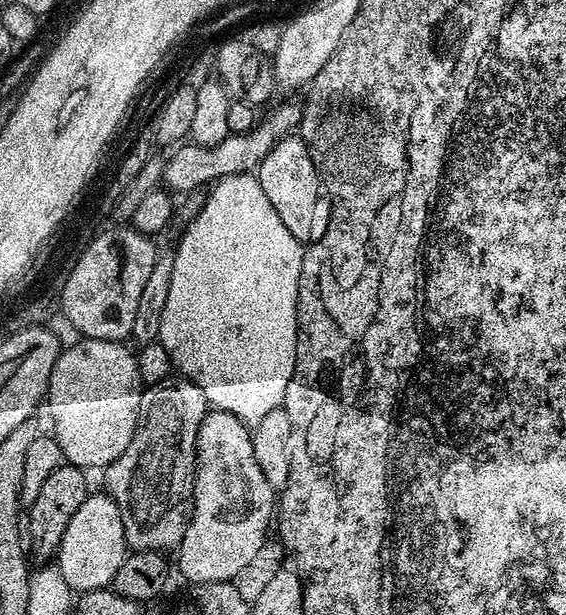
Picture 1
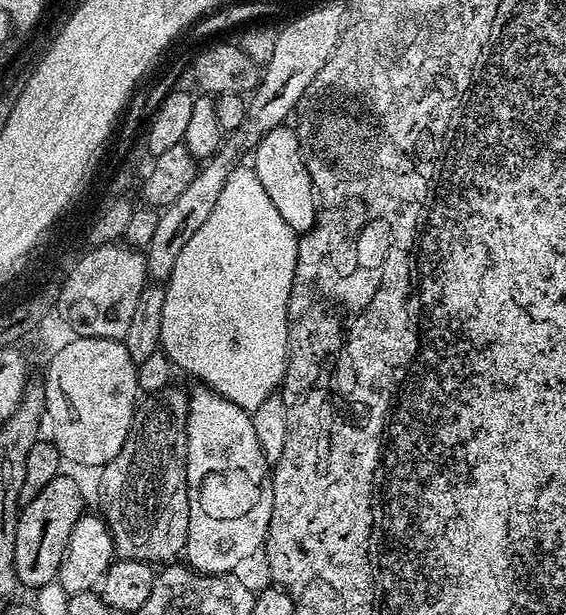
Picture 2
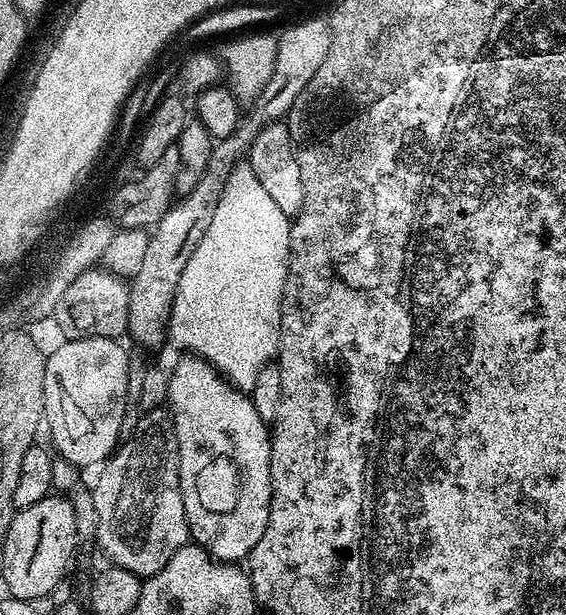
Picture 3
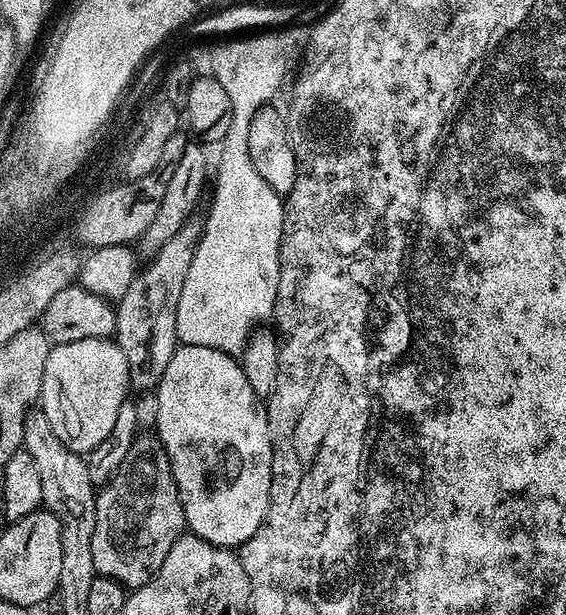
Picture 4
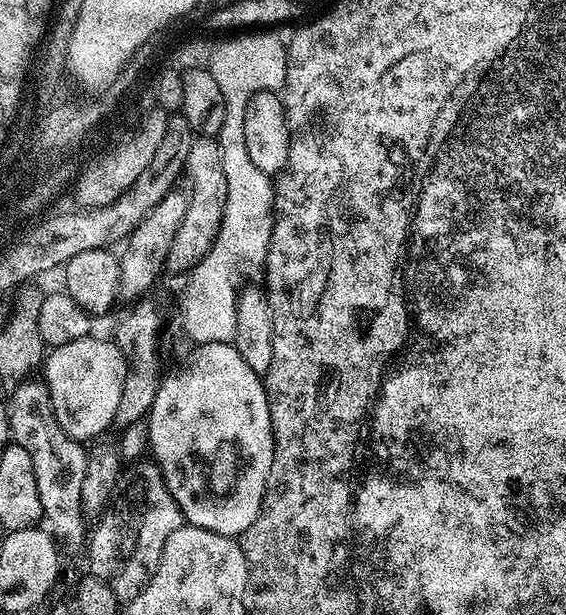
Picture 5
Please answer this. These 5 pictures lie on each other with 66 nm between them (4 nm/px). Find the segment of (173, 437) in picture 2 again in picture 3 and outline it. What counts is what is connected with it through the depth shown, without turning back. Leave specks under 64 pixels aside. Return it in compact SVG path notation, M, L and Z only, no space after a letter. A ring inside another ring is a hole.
M164 406L145 411L131 435L104 461L99 472L96 485L90 488L98 514L94 543L109 565L130 570L141 578L158 574L190 540L171 411Z

